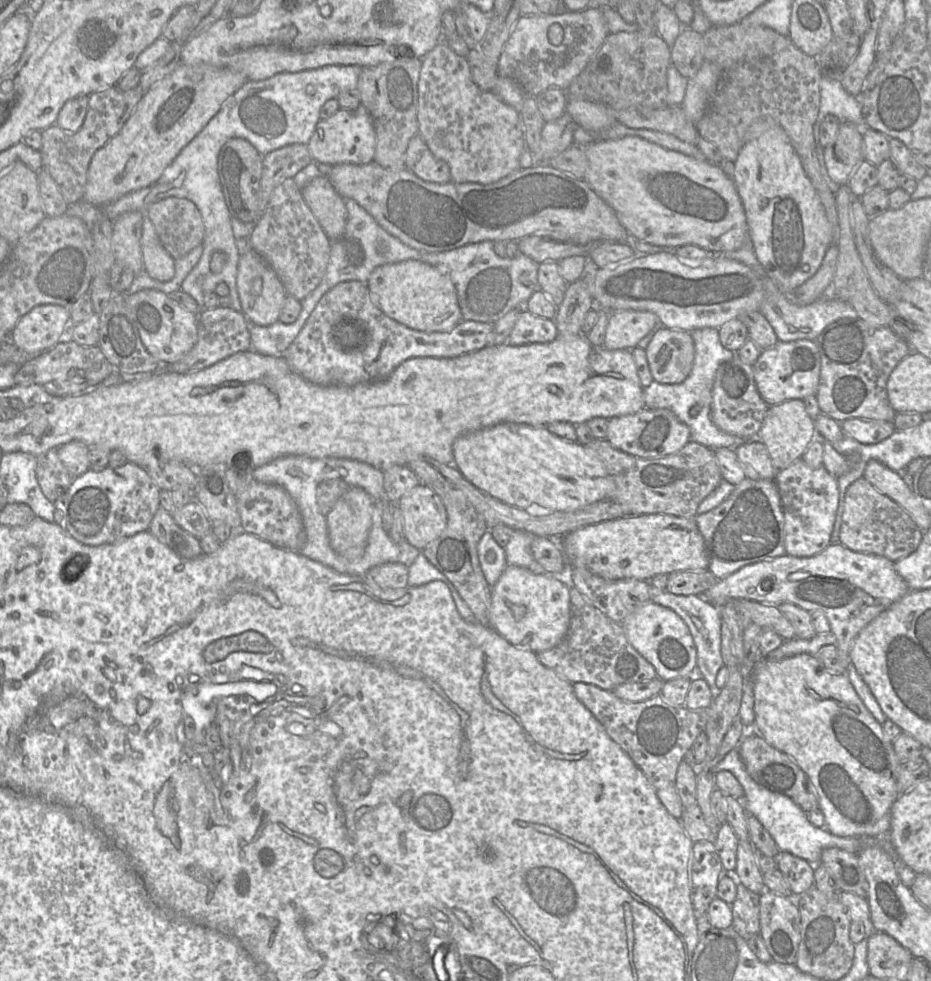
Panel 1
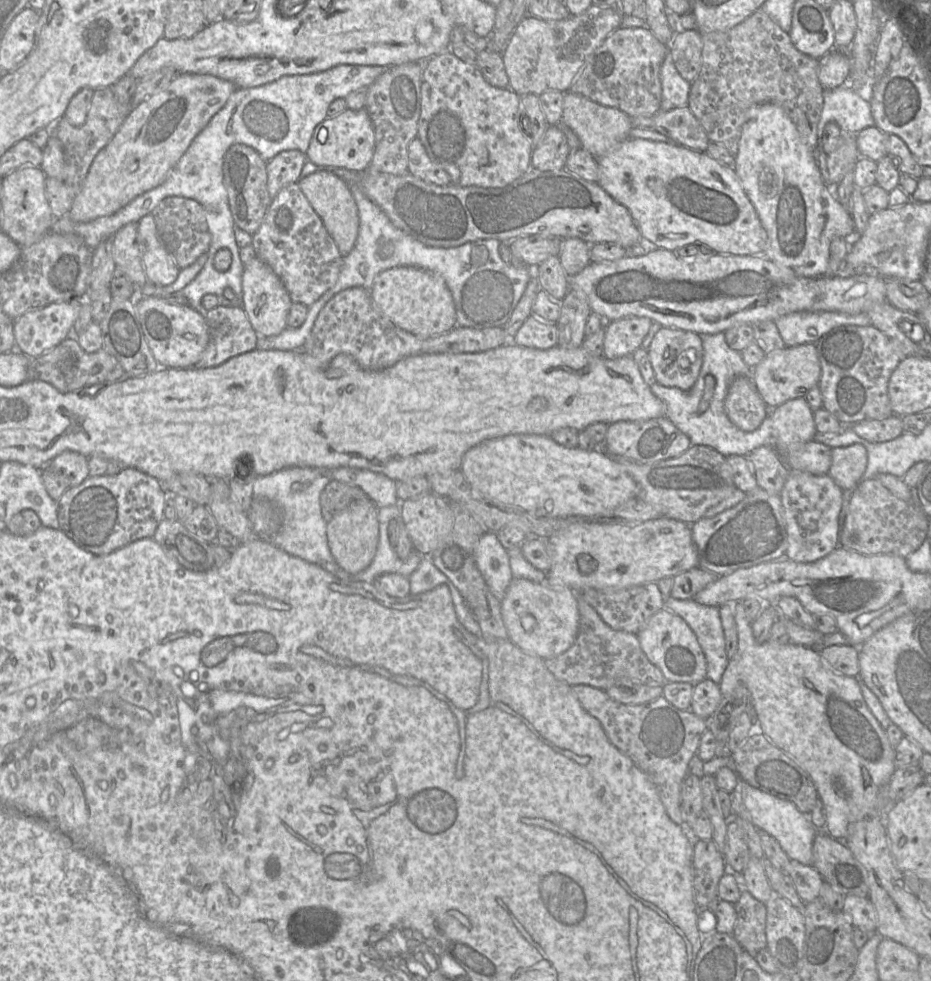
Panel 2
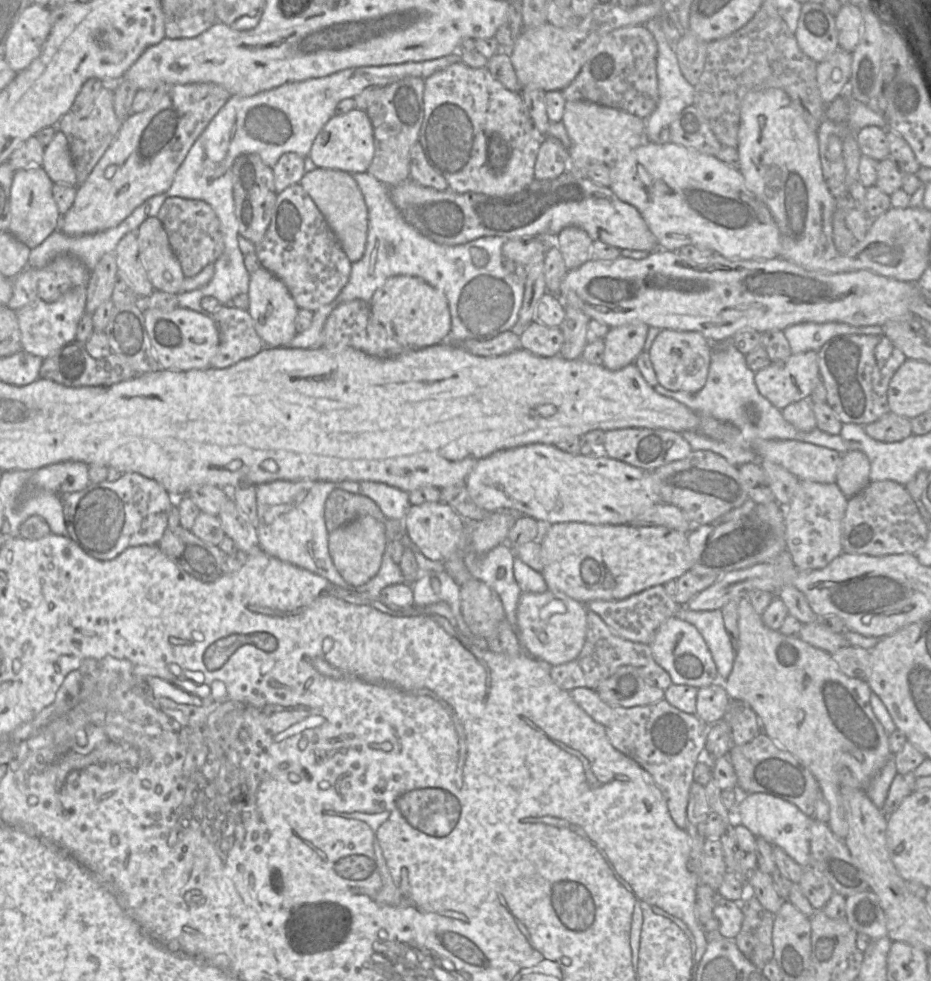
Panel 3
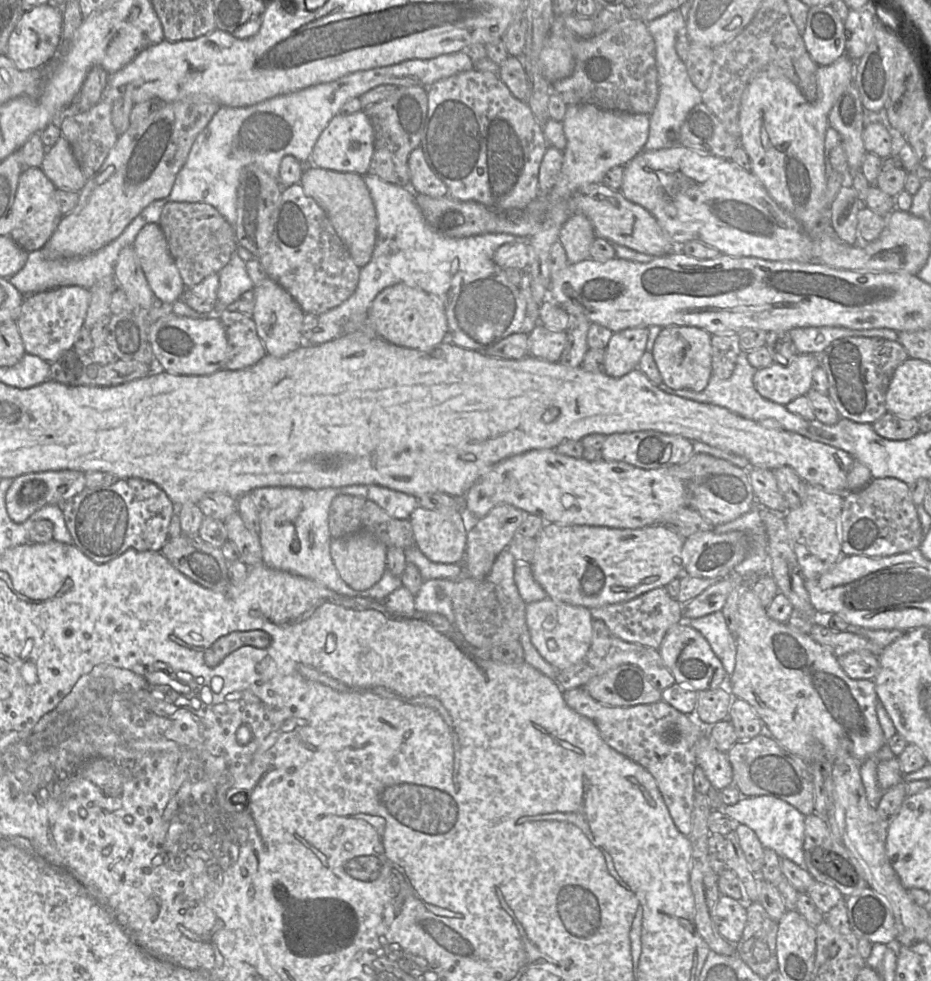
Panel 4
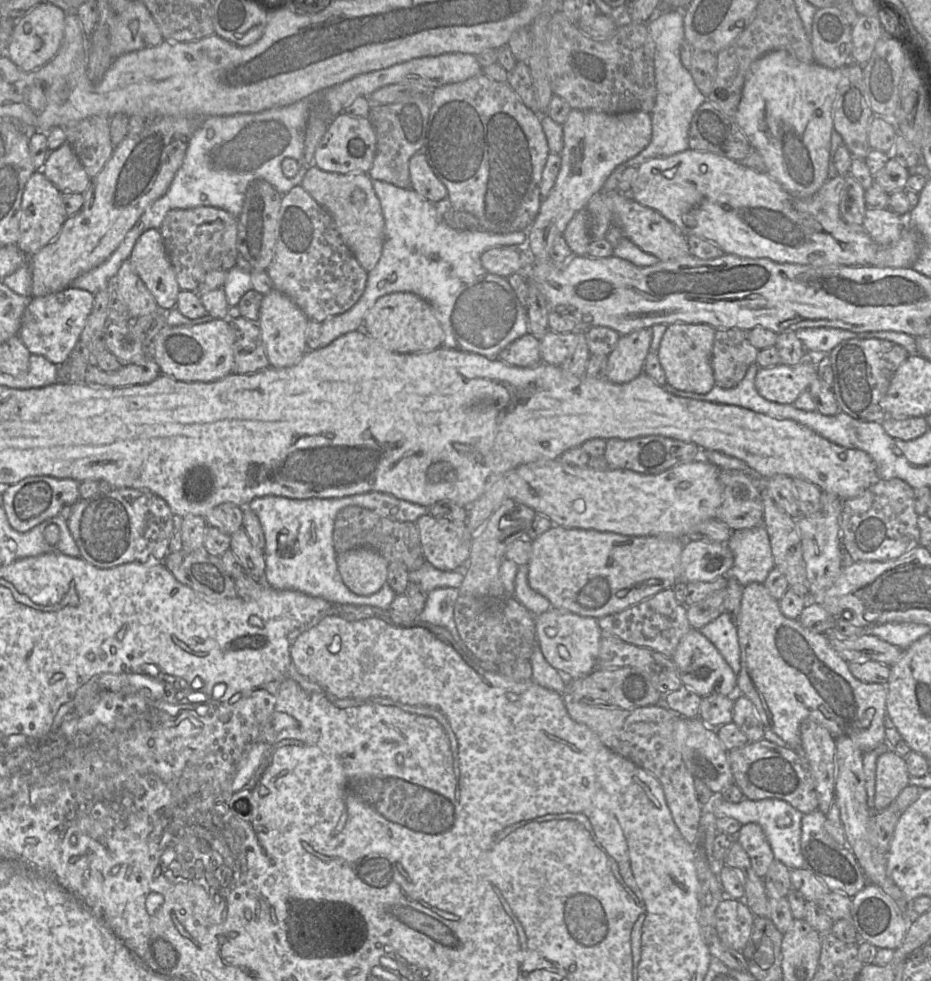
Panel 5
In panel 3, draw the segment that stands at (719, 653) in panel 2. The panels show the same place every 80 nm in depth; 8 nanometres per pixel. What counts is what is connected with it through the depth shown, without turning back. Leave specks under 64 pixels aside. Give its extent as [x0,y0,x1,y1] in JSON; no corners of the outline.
[676,606,736,681]

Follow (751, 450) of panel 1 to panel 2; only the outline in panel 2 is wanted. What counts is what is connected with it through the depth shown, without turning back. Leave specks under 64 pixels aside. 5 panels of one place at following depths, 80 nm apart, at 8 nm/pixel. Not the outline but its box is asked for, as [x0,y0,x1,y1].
[745,445,790,495]

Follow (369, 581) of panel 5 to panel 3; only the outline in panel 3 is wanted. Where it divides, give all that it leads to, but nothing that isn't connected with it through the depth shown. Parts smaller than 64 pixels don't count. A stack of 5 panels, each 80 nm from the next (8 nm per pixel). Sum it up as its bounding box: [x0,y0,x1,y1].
[328,516,386,586]

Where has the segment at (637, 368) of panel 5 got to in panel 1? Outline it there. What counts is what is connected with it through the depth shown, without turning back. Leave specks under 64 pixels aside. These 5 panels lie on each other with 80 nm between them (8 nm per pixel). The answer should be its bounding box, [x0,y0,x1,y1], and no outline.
[604,311,659,350]

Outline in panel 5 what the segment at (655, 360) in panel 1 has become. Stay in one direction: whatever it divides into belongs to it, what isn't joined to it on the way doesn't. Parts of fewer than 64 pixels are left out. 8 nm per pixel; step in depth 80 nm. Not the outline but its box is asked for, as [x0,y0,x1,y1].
[657,323,715,394]

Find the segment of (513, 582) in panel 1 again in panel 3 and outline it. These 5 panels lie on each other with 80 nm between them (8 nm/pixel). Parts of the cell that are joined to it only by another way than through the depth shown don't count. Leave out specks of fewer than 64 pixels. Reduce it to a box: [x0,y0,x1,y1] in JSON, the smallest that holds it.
[517,590,587,665]

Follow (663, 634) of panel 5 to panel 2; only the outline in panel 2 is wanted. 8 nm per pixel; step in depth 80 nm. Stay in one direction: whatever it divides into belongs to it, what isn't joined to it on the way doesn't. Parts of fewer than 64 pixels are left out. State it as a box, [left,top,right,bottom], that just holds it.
[581,582,665,634]

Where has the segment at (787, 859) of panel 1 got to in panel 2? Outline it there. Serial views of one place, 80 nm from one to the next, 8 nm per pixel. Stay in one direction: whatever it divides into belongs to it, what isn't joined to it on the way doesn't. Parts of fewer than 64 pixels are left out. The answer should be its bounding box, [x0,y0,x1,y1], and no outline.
[784,860,824,903]

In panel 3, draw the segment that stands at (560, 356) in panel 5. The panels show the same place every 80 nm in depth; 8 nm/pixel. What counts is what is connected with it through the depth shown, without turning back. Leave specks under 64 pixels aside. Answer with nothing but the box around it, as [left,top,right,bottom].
[520,321,564,357]

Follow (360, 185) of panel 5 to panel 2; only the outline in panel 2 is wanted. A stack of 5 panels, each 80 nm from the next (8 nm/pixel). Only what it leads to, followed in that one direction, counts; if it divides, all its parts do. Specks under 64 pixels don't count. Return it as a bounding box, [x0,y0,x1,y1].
[298,170,359,257]

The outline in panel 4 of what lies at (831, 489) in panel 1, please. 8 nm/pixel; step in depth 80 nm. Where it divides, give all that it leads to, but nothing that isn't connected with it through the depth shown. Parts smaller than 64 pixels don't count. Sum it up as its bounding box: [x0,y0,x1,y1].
[785,484,844,580]

